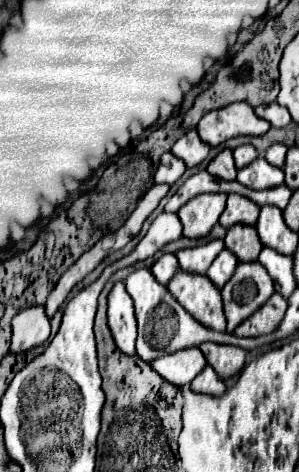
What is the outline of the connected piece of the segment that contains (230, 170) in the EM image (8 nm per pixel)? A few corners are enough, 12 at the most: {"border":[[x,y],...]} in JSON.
{"border":[[232,149],[210,161],[208,171],[220,179],[236,179]]}

